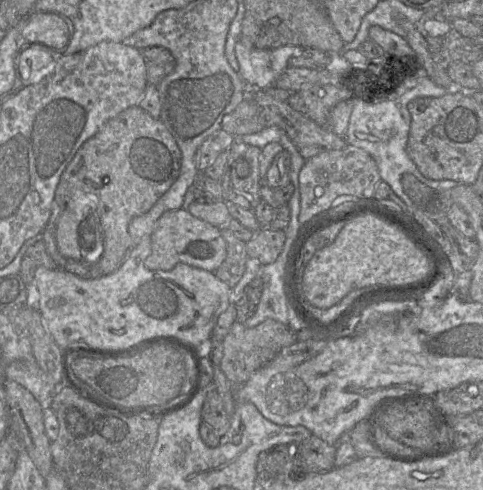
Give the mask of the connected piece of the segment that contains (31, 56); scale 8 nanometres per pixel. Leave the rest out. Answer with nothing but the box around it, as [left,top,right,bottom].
[17,46,67,85]

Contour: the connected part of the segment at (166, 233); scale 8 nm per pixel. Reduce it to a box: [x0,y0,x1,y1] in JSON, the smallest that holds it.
[145,209,226,272]

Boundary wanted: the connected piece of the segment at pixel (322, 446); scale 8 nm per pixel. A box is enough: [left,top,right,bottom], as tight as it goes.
[300,435,336,473]

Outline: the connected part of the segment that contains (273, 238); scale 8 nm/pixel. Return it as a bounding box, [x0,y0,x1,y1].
[246,228,284,265]

